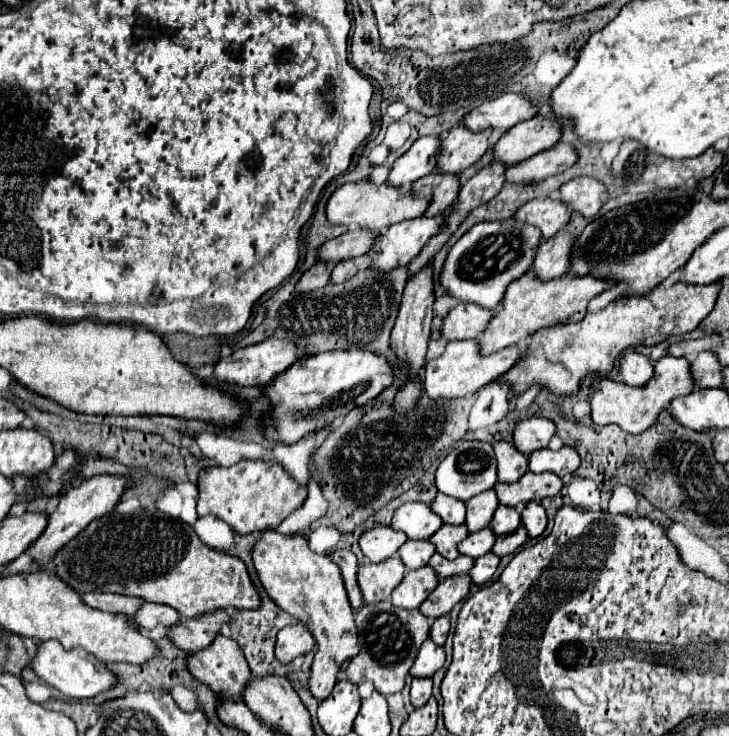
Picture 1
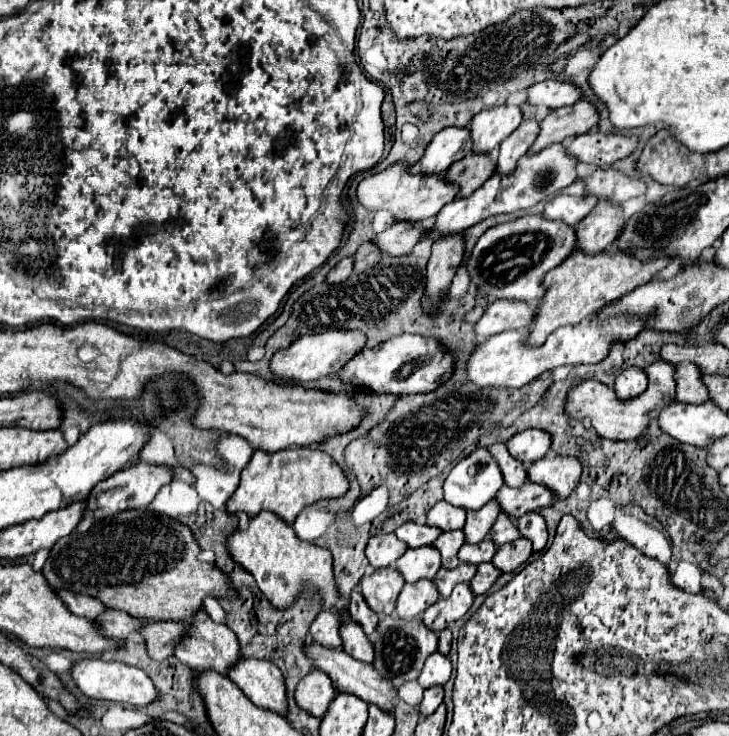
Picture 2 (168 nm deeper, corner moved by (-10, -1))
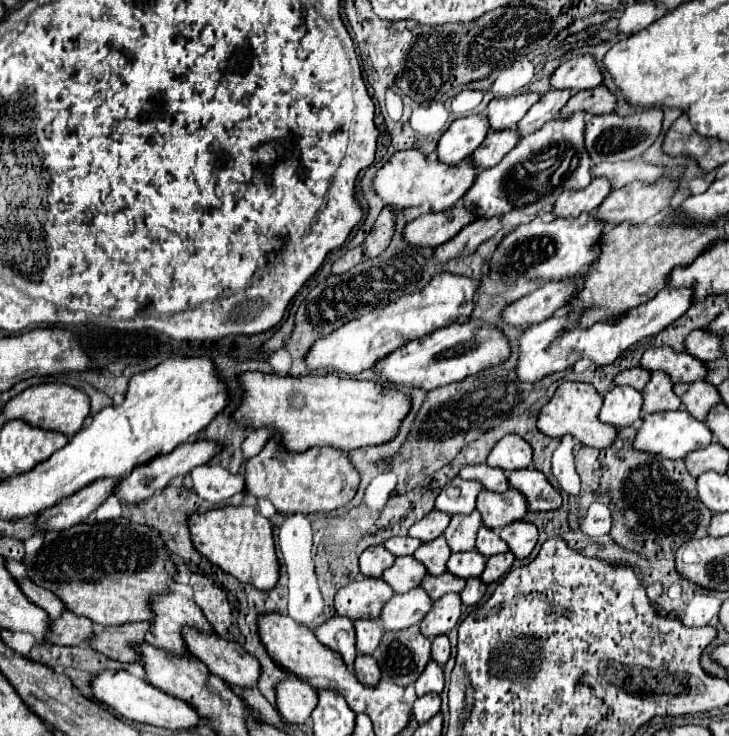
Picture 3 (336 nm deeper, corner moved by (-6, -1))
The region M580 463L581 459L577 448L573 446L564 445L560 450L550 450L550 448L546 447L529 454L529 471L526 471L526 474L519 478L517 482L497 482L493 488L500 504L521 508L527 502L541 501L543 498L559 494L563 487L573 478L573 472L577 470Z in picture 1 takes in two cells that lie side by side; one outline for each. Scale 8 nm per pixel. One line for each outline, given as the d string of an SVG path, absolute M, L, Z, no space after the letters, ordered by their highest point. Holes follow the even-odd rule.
M564 445L560 450L543 448L529 454L528 468L532 473L554 473L565 484L573 478L573 472L580 466L581 459L577 448Z
M526 471L517 482L497 482L493 488L500 504L521 508L527 502L556 496L565 486L565 482L557 474Z

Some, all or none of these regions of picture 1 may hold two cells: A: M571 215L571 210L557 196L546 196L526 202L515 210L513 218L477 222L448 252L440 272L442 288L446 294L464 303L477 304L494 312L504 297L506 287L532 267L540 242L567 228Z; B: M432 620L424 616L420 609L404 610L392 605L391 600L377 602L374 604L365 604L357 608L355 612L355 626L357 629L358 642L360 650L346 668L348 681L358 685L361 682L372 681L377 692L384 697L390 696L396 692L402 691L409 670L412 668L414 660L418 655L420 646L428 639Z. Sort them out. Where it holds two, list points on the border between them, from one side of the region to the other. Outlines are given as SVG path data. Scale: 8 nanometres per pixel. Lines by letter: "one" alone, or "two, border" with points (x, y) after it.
A: two, border (513, 218), (533, 225), (539, 231), (542, 239)
B: one

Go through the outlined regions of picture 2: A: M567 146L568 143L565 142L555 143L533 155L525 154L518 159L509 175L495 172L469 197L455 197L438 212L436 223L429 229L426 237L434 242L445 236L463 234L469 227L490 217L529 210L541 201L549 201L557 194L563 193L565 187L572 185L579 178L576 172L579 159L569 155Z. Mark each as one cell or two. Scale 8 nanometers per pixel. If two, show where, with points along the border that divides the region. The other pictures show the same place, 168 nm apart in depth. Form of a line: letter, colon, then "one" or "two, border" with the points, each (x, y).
A: one

